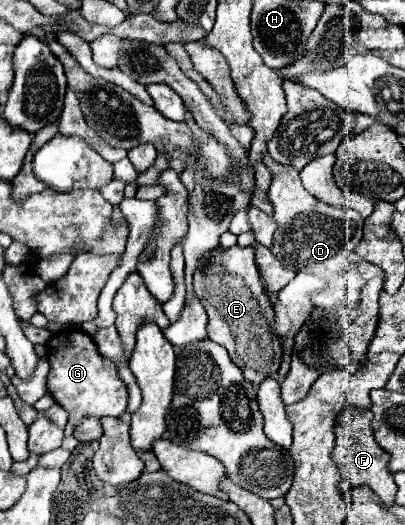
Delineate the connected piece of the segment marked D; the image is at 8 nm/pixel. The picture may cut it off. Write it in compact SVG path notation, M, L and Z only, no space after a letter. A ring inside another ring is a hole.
M269 154L265 156L265 166L273 176L269 200L275 208L273 218L277 220L277 232L273 236L271 252L277 256L277 260L281 260L281 264L285 264L285 268L293 272L313 272L327 280L327 288L313 300L315 306L337 308L343 302L355 306L359 302L361 286L375 276L385 276L375 264L357 260L355 246L361 242L363 236L363 218L355 210L343 210L319 202L303 188L299 170L277 164Z

